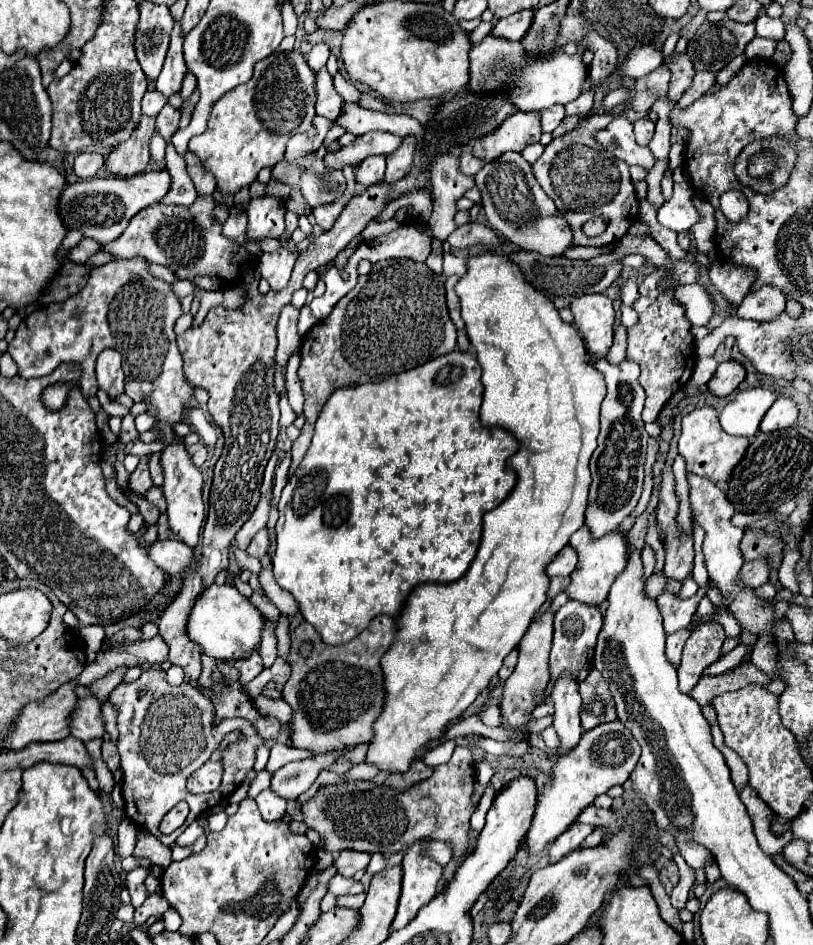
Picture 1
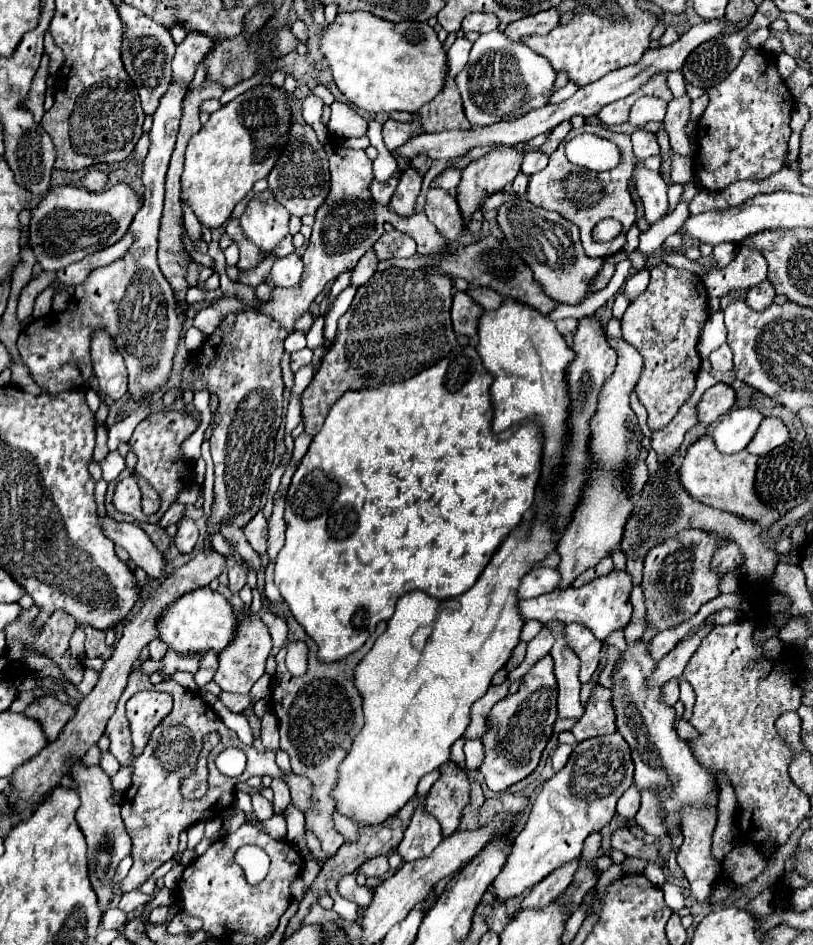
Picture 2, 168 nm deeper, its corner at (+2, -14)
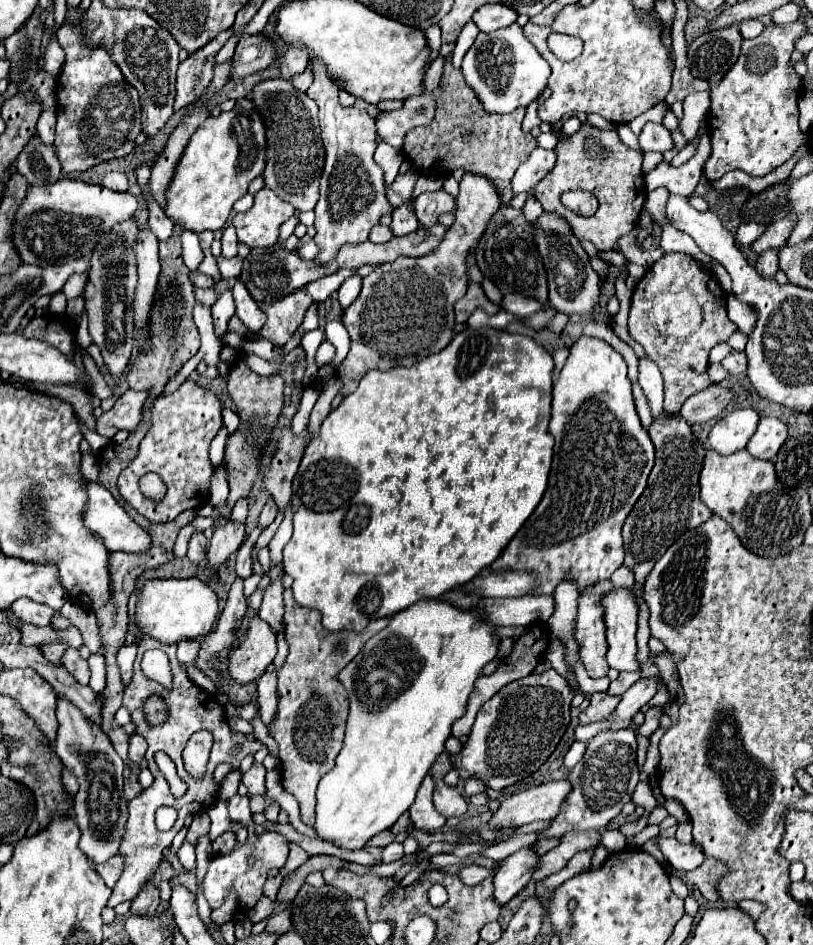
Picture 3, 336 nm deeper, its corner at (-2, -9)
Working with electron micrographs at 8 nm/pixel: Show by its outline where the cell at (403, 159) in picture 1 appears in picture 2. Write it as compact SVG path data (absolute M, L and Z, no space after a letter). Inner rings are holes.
M410 164L400 174L400 182L398 182L396 192L390 200L390 208L400 216L410 216L414 212L414 202L416 202L416 196L420 192L420 184L422 184L422 178L418 176L416 168Z

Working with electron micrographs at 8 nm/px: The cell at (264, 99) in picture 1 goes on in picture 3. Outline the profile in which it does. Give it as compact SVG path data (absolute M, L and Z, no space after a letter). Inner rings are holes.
M246 97L236 101L236 107L228 113L222 113L220 117L208 117L196 133L190 137L190 143L186 145L184 153L178 159L174 179L170 181L170 189L166 191L166 205L164 213L172 221L180 223L182 229L192 231L192 233L202 233L202 231L218 231L226 225L232 205L236 199L246 195L248 185L254 177L262 175L266 165L266 135L264 135L264 123L254 109L254 103Z

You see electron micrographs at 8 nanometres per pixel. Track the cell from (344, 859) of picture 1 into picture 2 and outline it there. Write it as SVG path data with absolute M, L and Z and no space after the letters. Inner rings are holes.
M386 856L370 858L356 870L356 874L364 874L364 876L382 876L386 872L388 872L388 858Z

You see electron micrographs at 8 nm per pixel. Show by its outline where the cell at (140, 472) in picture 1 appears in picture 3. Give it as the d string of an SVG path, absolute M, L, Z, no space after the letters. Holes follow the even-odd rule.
M184 381L174 393L162 395L152 407L152 427L140 443L138 457L122 471L118 479L118 489L122 497L146 519L154 523L174 521L182 511L196 509L210 499L210 477L214 465L210 461L208 449L216 433L222 429L222 401L216 393L200 387L196 381ZM146 473L158 473L166 485L166 495L162 501L146 499L140 493L138 479Z

